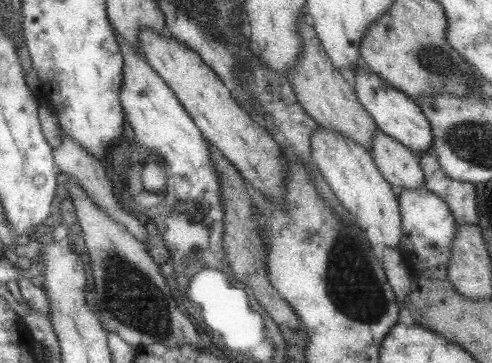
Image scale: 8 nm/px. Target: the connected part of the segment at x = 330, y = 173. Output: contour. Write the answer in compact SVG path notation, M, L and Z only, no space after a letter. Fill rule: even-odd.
M320 125L315 128L315 132L311 132L309 146L309 162L319 169L336 199L355 218L354 224L365 232L365 238L371 247L375 250L381 247L398 250L402 231L396 192L375 166L370 152L347 136L331 132L329 128Z

